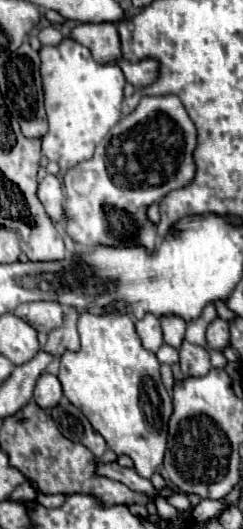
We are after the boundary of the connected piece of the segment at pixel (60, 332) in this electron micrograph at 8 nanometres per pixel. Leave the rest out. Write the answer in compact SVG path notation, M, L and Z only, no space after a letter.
M64 307L64 323L62 323L62 327L54 329L48 335L48 343L44 345L44 349L48 353L60 357L64 351L74 351L74 349L80 347L78 333L76 333L76 317L78 317L76 307Z

